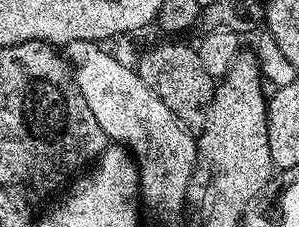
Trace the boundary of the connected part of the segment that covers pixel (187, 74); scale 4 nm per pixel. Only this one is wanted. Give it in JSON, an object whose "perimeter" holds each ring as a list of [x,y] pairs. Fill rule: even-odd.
{"perimeter":[[[169,42],[173,44],[157,44],[141,56],[141,61],[135,64],[135,70],[159,94],[159,98],[175,114],[175,118],[181,121],[190,130],[204,128],[209,119],[209,104],[213,101],[215,77],[203,70],[203,62],[199,58],[196,47],[188,48],[181,42]]]}

